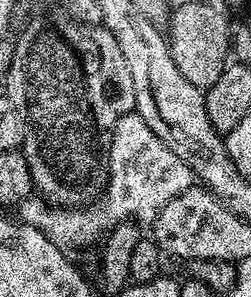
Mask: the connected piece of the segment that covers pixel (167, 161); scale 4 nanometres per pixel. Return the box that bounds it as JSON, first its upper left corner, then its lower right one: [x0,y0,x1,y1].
[18,111,193,255]

